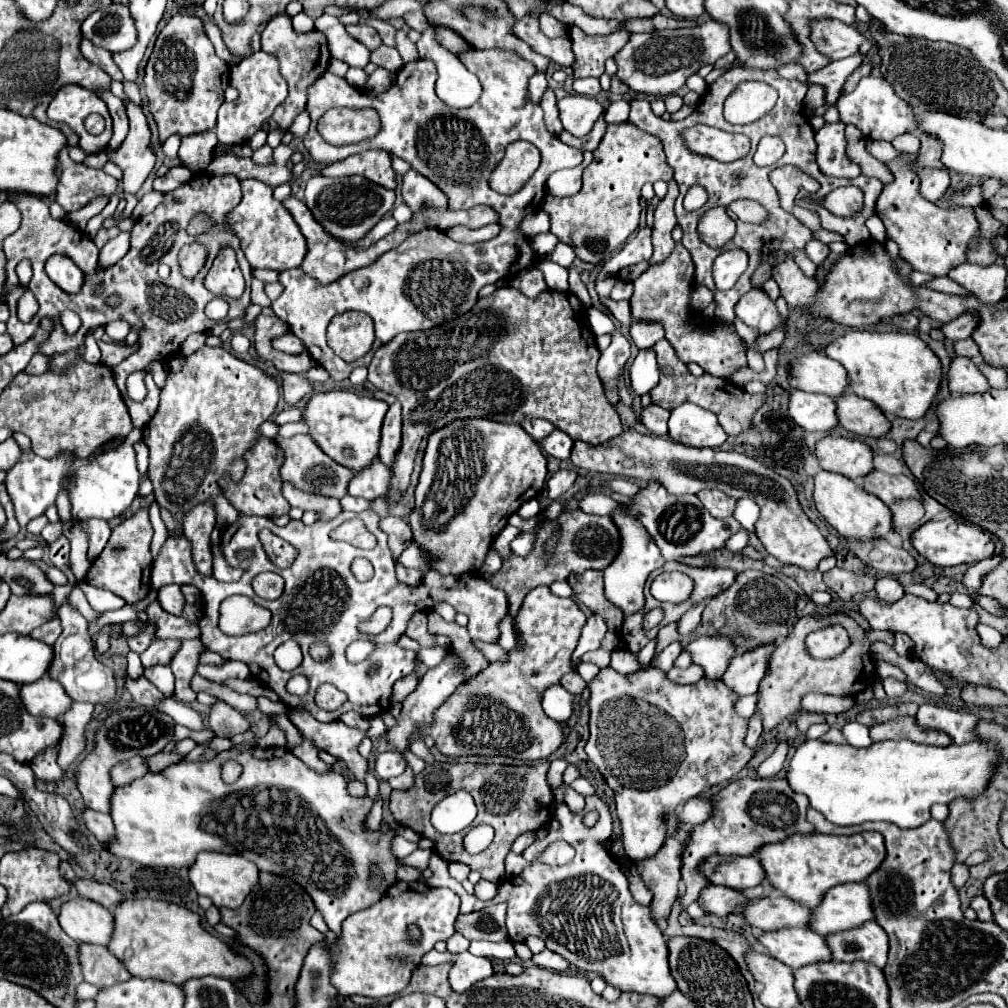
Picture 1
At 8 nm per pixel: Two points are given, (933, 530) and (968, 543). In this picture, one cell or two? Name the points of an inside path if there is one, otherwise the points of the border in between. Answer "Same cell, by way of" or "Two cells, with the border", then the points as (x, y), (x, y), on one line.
Same cell, by way of (948, 541)

